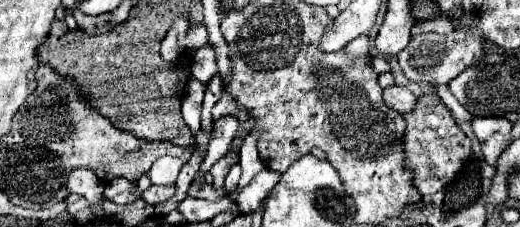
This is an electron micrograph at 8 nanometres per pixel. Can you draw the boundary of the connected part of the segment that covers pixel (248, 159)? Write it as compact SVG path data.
M250 132L250 136L242 142L242 148L240 148L241 177L237 189L229 194L229 198L233 202L236 201L238 192L264 168L260 156L258 156L256 142L258 142L258 132Z

